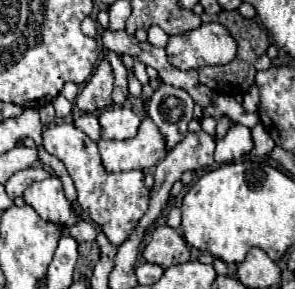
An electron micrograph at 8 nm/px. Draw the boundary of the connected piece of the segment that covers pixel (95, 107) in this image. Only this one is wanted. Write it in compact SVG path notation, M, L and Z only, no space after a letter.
M104 58L101 60L92 73L92 77L86 81L84 89L76 97L76 105L84 113L100 115L104 109L112 107L112 91L114 83L114 73L110 63Z

